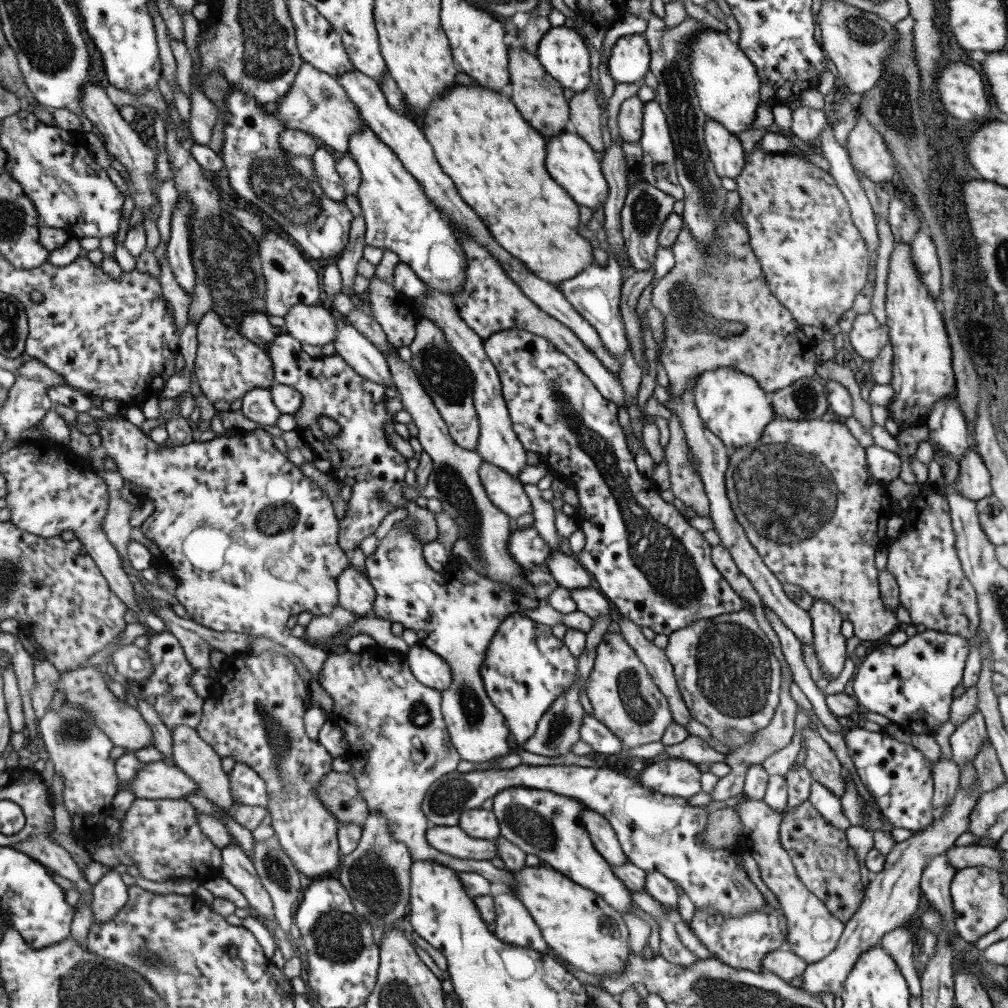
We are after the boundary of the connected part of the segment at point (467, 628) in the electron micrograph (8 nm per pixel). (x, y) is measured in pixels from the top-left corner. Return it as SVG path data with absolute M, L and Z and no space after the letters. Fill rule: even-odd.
M407 516L405 519L395 522L391 530L378 542L375 551L365 557L365 570L375 592L370 614L401 623L404 629L410 628L415 632L417 642L447 663L447 667L451 671L450 683L445 690L440 690L440 713L450 741L458 752L460 760L473 764L492 761L508 754L507 736L510 734L510 730L504 722L503 715L491 704L486 695L479 670L485 649L498 626L504 618L507 618L507 615L517 611L518 604L515 602L515 596L520 594L511 590L507 584L503 586L503 584L493 582L493 580L473 572L467 564L459 561L453 560L442 571L431 570L425 564L422 546L411 534L410 528L413 528L413 521Z

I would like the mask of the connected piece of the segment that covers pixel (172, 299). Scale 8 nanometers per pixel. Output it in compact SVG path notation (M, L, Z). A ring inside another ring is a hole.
M166 250L158 265L160 270L158 282L159 287L161 287L161 295L171 306L175 330L182 332L183 327L188 322L187 311L191 302L191 296L187 295L183 288L177 284L167 260Z

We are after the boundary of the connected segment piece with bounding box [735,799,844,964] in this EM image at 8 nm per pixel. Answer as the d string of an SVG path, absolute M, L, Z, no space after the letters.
M745 800L735 805L741 830L737 844L756 862L760 878L775 895L788 926L787 946L807 964L827 956L836 945L844 924L839 922L814 894L798 879L789 855L780 845L778 830L782 814L777 814L763 800Z

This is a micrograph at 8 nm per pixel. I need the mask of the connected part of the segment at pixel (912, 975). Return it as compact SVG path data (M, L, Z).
M895 927L893 930L884 934L878 945L891 957L897 968L900 970L903 980L907 983L910 997L913 998L920 994L920 980L913 968L911 961L913 950L913 940L911 932L904 927Z

